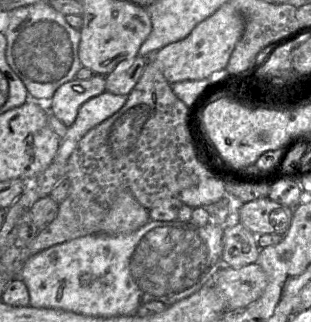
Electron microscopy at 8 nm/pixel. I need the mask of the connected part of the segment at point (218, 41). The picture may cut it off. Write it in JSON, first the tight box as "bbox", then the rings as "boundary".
{"bbox":[148,2,244,85],"boundary":[[[227,2],[213,15],[199,23],[186,38],[171,43],[157,51],[154,55],[148,57],[154,58],[154,61],[158,63],[158,68],[171,85],[182,81],[210,79],[215,73],[226,68],[230,56],[238,41],[241,39],[243,32],[244,20],[241,14],[231,3]]]}

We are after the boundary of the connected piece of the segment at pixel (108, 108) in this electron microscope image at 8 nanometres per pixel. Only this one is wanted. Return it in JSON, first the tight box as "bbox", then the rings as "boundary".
{"bbox":[55,91,128,164],"boundary":[[[108,91],[86,101],[78,111],[75,122],[68,127],[60,141],[55,163],[67,164],[80,140],[92,128],[116,114],[127,102],[128,95],[116,95]]]}

